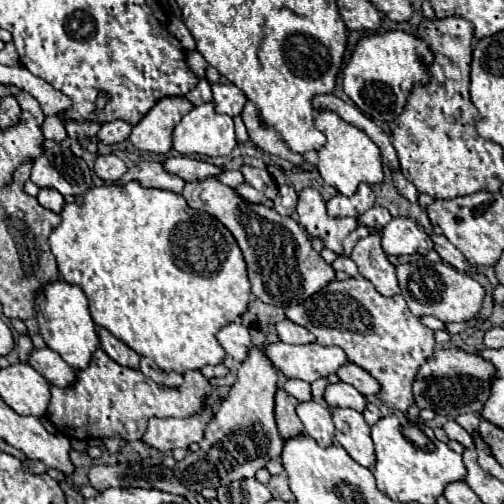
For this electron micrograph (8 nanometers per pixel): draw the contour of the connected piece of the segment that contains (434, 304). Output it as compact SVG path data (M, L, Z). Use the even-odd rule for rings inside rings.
M414 253L408 257L406 263L396 265L398 283L402 289L402 297L406 299L410 311L416 317L422 315L434 315L444 323L450 321L470 321L478 315L484 299L482 285L472 279L468 273L460 273L452 265L444 261L428 261L424 255Z

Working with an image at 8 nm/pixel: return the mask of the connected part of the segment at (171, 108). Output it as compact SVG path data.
M186 97L160 99L146 117L132 127L130 141L136 149L152 153L168 153L172 149L172 129L180 123L182 115L194 105Z

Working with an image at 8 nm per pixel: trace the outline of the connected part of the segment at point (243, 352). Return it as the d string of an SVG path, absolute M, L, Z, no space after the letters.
M230 323L226 327L222 327L216 335L218 343L224 347L224 351L236 359L236 361L244 361L248 357L248 349L250 349L250 335L248 329L240 323Z

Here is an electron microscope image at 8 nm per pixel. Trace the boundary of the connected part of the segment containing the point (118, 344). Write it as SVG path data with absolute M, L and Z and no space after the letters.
M98 329L98 337L100 337L100 345L106 351L106 355L110 359L114 359L118 365L122 367L130 367L130 369L138 369L140 363L140 355L136 351L132 351L126 343L122 343L120 339L116 339L110 331L106 329Z

